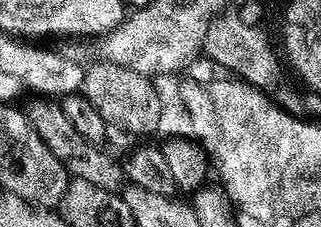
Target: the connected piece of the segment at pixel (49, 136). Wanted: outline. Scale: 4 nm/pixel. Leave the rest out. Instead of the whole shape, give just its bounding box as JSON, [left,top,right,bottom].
[24,99,125,191]

